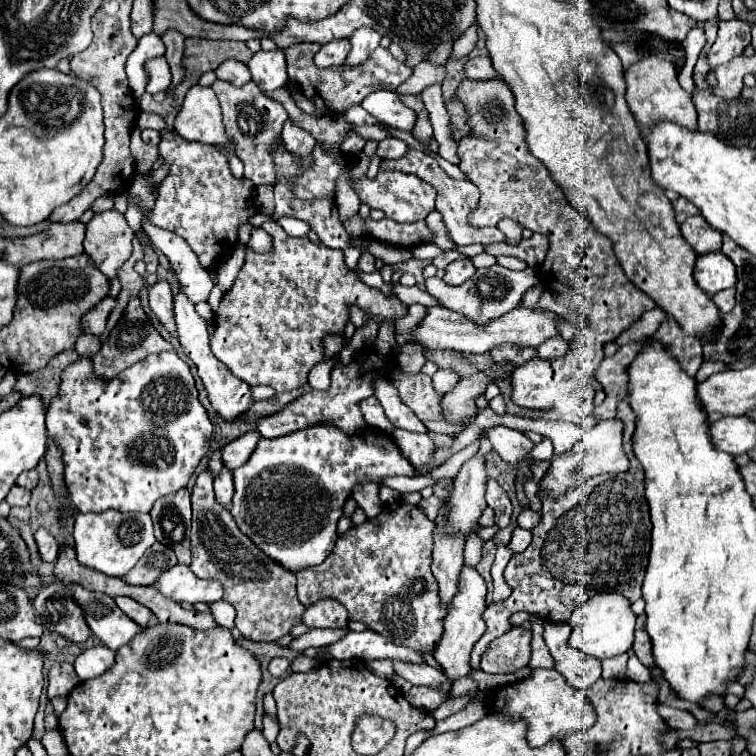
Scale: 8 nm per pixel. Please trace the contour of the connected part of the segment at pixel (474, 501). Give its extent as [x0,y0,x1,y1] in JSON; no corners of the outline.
[448,437,492,533]

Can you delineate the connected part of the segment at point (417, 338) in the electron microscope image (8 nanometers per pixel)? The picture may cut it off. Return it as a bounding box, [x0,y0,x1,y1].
[410,305,560,353]

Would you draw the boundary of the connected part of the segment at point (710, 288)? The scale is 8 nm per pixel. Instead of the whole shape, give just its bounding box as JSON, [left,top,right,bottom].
[694,251,736,295]

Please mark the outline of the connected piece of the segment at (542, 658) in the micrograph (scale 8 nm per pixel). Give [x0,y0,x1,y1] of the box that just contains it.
[530,615,554,669]

